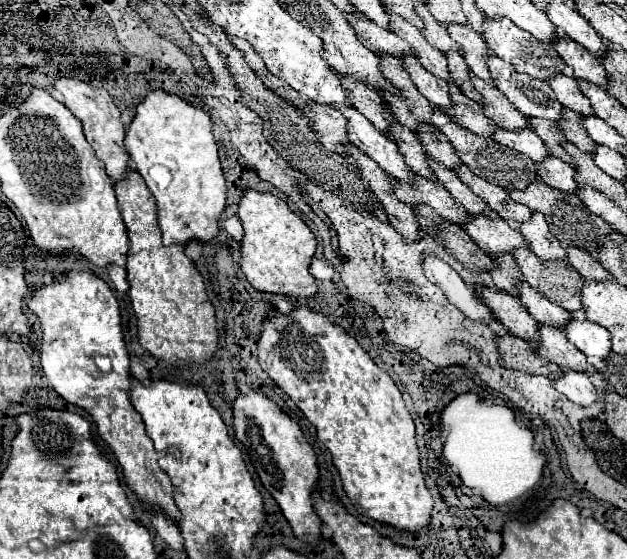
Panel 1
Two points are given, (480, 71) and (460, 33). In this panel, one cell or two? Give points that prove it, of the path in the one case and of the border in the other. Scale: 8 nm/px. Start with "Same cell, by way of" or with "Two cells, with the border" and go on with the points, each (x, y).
Same cell, by way of (473, 52)

